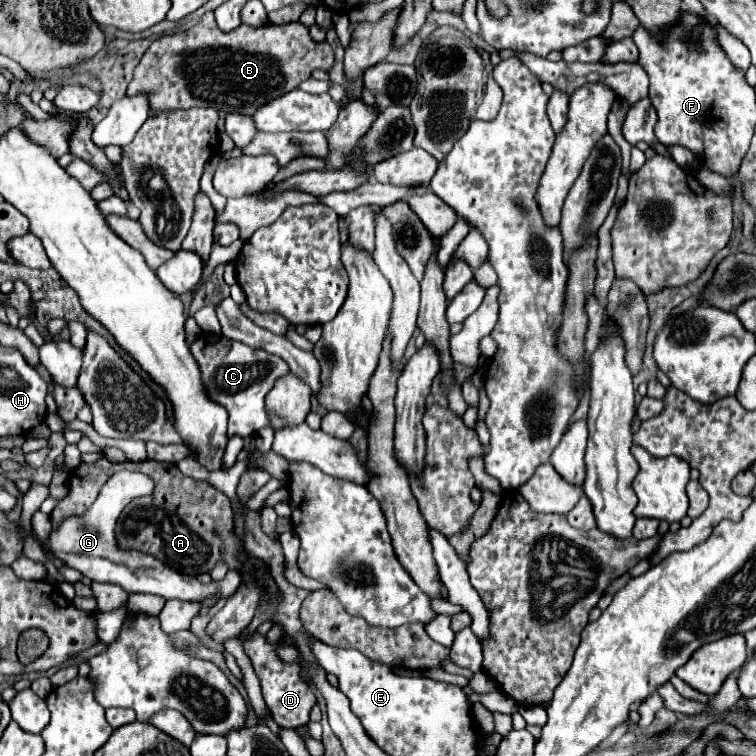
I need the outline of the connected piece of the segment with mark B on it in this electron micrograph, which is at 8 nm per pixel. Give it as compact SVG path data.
M205 12L203 18L201 18L201 22L199 22L197 26L193 26L191 30L177 32L177 34L169 34L169 36L161 36L161 38L157 38L157 40L149 46L149 50L143 54L141 62L139 62L137 68L135 68L133 80L131 80L129 88L127 88L127 94L129 94L129 96L135 96L135 94L141 94L141 92L149 92L149 94L151 94L151 100L149 100L151 110L175 110L175 108L193 108L193 106L213 106L215 110L221 110L221 112L225 112L225 114L235 112L235 114L249 114L249 116L253 116L261 106L265 106L265 104L269 104L271 100L281 98L283 94L287 94L287 92L299 88L299 84L301 84L303 80L311 78L311 72L313 72L313 70L317 70L317 68L321 68L321 70L331 70L333 64L335 64L335 52L333 52L331 44L329 44L327 40L315 42L315 40L309 36L307 26L301 24L301 22L267 24L267 26L259 26L259 28L241 24L241 26L237 26L237 28L231 30L231 32L221 32L221 30L217 28L217 24L215 24L213 12Z

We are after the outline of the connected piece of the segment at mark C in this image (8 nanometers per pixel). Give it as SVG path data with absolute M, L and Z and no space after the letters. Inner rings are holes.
M201 334L191 344L191 354L199 362L209 396L213 396L213 400L217 400L229 412L229 436L239 434L245 438L255 434L259 428L269 426L267 416L263 414L263 400L275 386L277 378L289 374L289 364L281 356L215 334Z

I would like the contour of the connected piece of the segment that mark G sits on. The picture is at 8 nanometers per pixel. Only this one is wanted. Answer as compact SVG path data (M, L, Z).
M117 472L113 474L107 484L101 488L97 500L83 516L71 516L65 518L59 530L53 530L49 540L45 542L45 548L51 550L59 560L63 560L67 566L83 572L85 578L95 582L111 582L121 586L125 592L133 594L159 594L167 600L183 600L183 602L205 602L209 598L213 600L229 600L239 584L241 574L229 570L227 576L221 582L201 584L193 576L185 576L179 572L173 572L171 568L165 568L159 560L153 560L153 556L141 556L139 552L121 552L115 546L115 518L119 516L119 510L123 510L133 498L139 498L141 494L149 494L151 486L145 482L147 476L139 472Z

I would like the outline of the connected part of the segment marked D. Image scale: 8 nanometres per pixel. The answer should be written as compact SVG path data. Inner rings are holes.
M253 634L247 642L245 642L245 654L251 658L253 670L261 682L261 690L263 690L263 698L267 702L267 708L271 712L271 718L281 726L281 728L301 728L309 722L309 712L315 704L315 694L309 688L307 682L303 682L301 678L301 668L287 666L281 664L281 660L277 660L277 654L273 652L275 644L267 644L267 640L259 634Z

